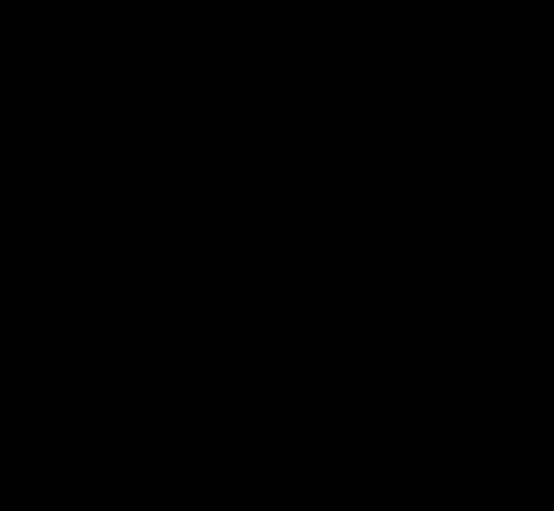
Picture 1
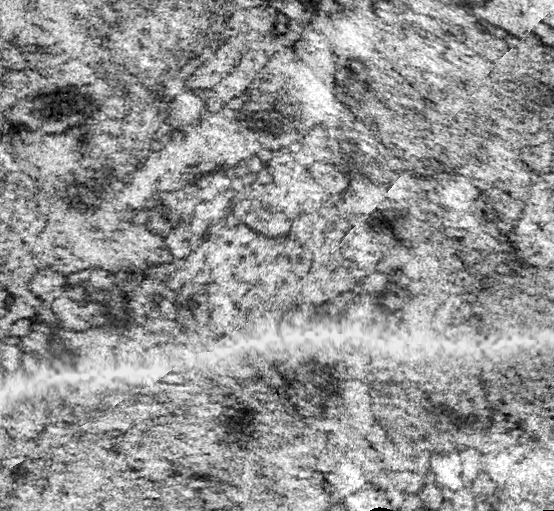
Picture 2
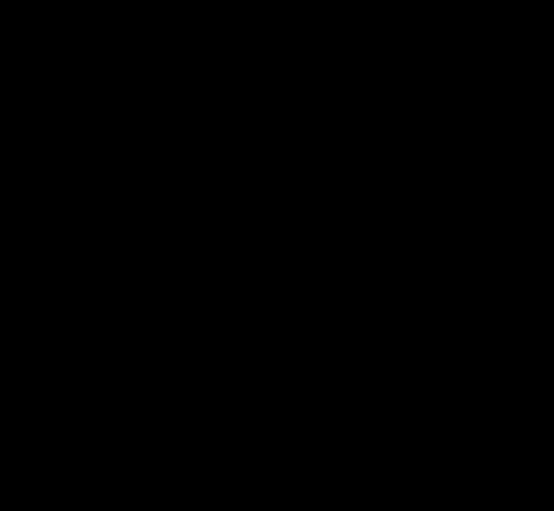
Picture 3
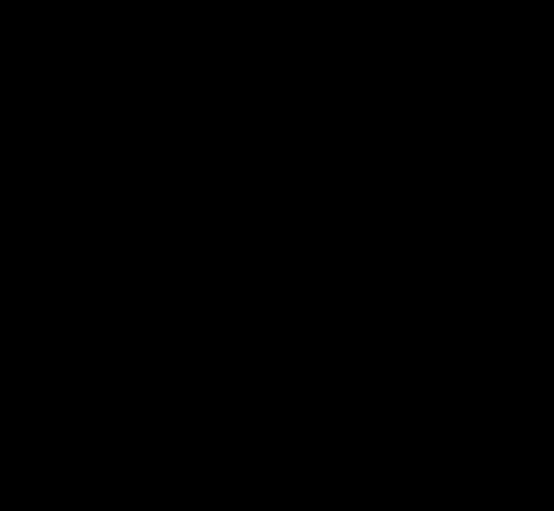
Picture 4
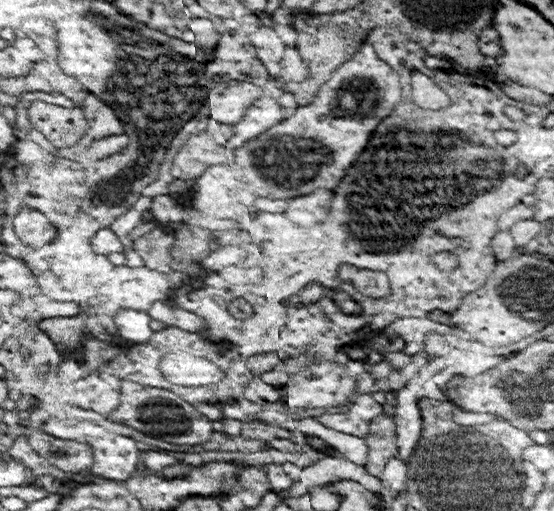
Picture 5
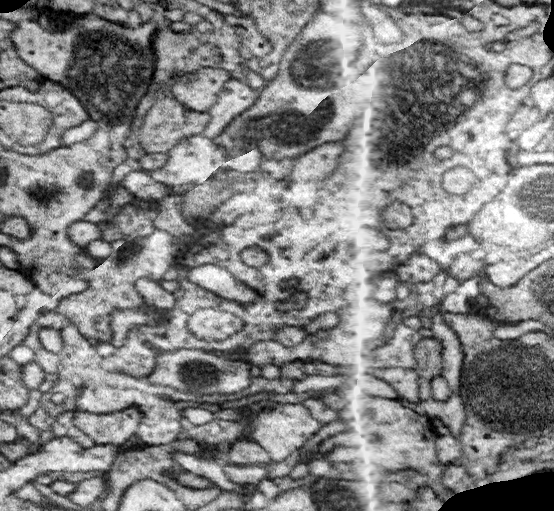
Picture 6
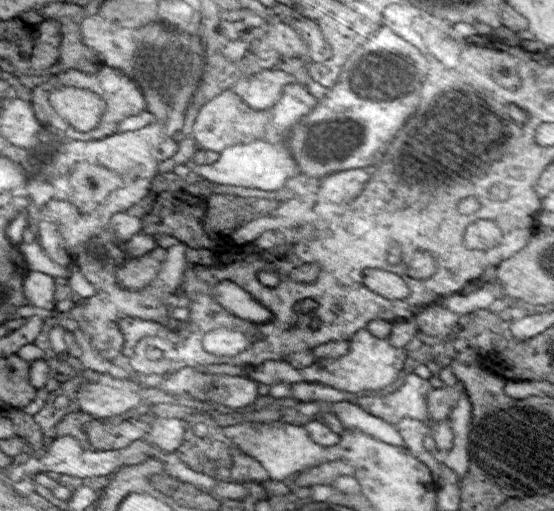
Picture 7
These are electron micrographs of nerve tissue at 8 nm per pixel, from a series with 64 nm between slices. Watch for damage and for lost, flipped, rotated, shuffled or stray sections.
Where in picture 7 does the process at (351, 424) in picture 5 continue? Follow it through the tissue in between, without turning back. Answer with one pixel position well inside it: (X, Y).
(410, 402)

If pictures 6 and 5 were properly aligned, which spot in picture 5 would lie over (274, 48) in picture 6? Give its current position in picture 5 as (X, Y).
(316, 73)

